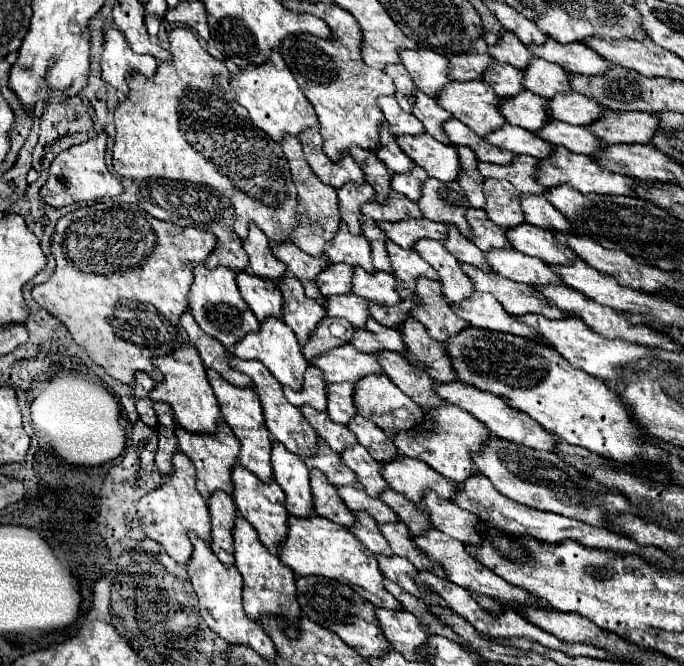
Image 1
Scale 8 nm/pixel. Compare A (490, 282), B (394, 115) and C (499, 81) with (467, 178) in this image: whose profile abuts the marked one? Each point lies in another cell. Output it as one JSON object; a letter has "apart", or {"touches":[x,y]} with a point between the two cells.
{"A":"apart","B":"apart","C":"apart"}

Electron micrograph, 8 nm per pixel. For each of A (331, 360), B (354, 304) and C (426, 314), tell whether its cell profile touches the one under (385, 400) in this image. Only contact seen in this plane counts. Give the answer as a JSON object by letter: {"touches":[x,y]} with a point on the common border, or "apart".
{"A":{"touches":[367,375]},"B":"apart","C":"apart"}

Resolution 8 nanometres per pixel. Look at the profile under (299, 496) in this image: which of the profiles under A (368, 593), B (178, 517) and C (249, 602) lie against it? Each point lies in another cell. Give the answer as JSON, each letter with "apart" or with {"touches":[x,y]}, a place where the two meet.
{"A":{"touches":[302,516]},"B":"apart","C":"apart"}

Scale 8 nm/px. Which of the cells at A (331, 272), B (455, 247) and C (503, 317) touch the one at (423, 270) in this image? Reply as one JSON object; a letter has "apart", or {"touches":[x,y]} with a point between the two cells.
{"A":"apart","B":"apart","C":"apart"}

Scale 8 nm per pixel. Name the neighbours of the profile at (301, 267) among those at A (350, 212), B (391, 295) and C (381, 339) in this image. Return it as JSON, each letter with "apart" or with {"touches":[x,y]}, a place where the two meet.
{"A":"apart","B":"apart","C":"apart"}

